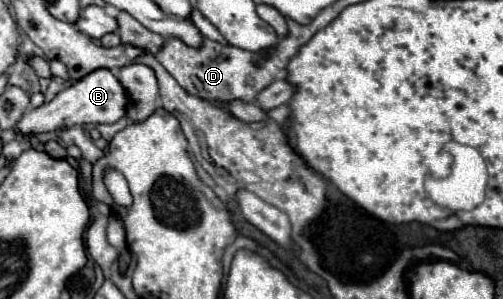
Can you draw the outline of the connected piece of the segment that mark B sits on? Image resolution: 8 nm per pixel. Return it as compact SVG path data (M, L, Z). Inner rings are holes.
M95 70L85 78L73 82L69 88L59 92L51 102L35 108L33 112L23 116L16 124L17 134L37 134L37 132L51 132L67 126L83 126L83 124L113 124L127 114L127 106L131 104L127 90L123 84L109 72L109 70Z

